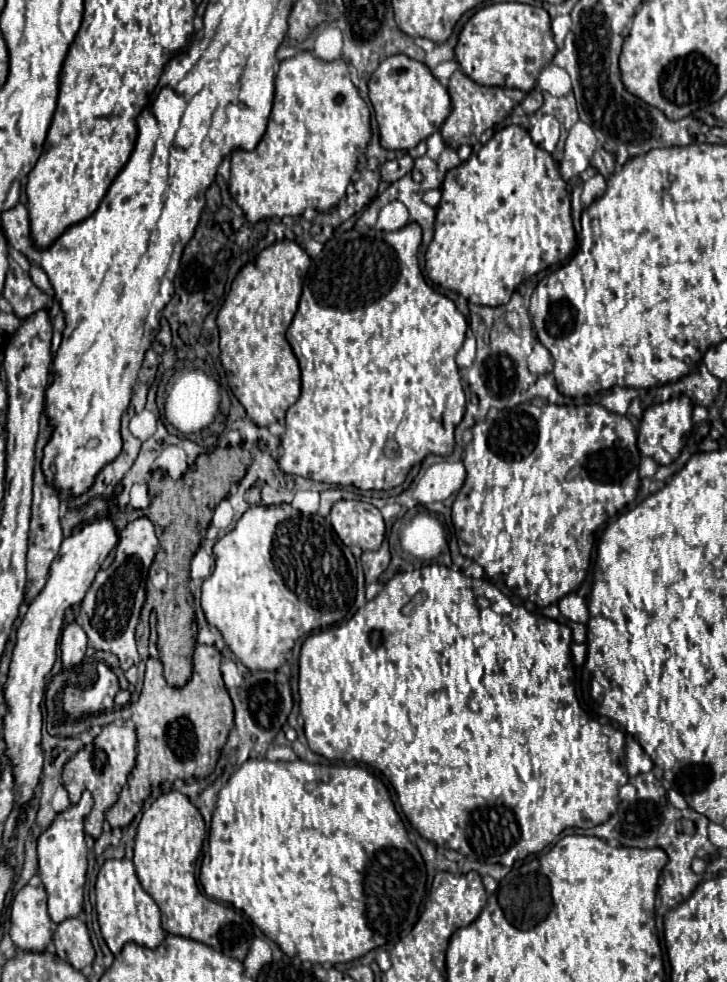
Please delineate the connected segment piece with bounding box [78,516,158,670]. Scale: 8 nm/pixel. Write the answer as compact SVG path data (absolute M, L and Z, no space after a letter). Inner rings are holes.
M146 516L136 518L120 532L114 562L106 570L100 570L96 574L90 590L80 602L78 622L82 624L88 636L88 644L94 650L106 650L116 654L122 670L128 670L130 666L140 662L136 650L136 624L140 620L140 610L146 598L148 570L156 552L158 552L158 538L154 534L154 524Z

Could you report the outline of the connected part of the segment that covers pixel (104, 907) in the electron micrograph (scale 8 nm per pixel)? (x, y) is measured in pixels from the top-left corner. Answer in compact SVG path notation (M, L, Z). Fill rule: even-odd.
M106 860L98 872L95 884L96 912L102 936L112 950L118 954L124 944L134 942L146 948L158 948L164 940L164 930L160 926L160 908L150 898L150 894L140 886L132 860Z

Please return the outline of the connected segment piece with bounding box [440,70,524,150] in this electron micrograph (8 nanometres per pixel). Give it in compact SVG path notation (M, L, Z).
M456 70L450 78L448 86L450 98L452 98L452 112L446 118L446 122L440 128L440 134L450 148L460 148L464 144L476 146L480 142L480 136L484 130L492 128L494 124L502 122L514 106L518 106L524 100L524 92L520 90L510 90L510 88L488 88L488 86L478 86L472 78L468 78L464 72Z

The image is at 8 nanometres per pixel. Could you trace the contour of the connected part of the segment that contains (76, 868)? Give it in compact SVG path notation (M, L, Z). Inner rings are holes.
M90 792L82 794L82 800L60 812L50 824L50 828L38 838L38 874L42 878L44 890L48 894L48 914L52 922L60 924L66 918L76 918L82 910L84 882L86 882L86 840L84 840L84 820L92 810Z

